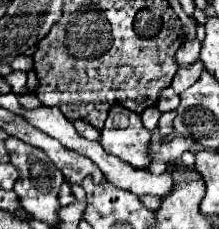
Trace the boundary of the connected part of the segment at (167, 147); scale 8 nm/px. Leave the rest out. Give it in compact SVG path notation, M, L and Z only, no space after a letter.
M175 138L175 140L163 144L163 152L151 152L151 158L165 160L165 162L177 160L177 158L181 158L183 152L193 150L193 146L195 146L195 142L191 138Z

